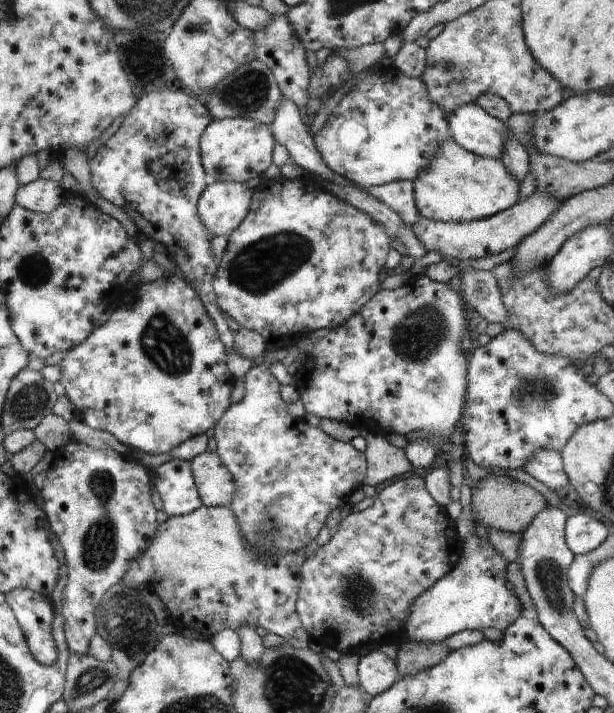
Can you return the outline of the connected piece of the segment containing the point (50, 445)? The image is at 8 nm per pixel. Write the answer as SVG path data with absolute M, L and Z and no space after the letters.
M54 413L47 414L34 428L36 441L40 441L47 450L58 452L73 440L73 433L68 421Z

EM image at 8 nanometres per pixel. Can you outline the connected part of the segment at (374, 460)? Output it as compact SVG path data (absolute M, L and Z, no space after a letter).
M368 438L368 480L364 485L377 486L385 480L413 469L404 451L382 438Z

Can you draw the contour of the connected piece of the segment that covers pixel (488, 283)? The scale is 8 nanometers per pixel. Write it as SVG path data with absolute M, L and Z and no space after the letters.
M459 270L461 288L464 291L464 300L483 318L483 322L506 324L508 310L502 304L500 290L496 277L492 271Z

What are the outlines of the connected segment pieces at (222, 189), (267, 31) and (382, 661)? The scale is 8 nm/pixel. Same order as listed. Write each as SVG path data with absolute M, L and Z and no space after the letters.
M209 181L199 199L198 212L210 235L224 236L238 228L250 214L253 196L254 190L247 183Z
M287 14L282 16L271 16L270 24L264 30L258 30L256 35L256 59L261 60L275 76L278 88L282 92L283 98L294 101L298 106L300 114L306 116L307 108L310 106L310 74L308 66L304 60L305 45L303 41L296 36L295 29L292 28L292 22L288 20Z
M370 649L361 654L358 676L360 688L374 697L394 686L400 677L395 661L378 649Z

